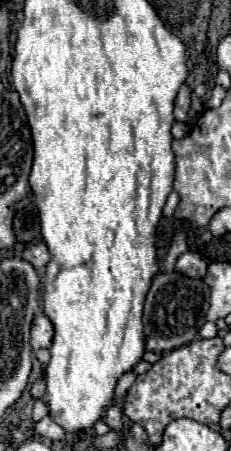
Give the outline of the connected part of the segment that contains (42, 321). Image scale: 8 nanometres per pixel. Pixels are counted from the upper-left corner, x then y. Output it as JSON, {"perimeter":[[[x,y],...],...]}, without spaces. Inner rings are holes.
{"perimeter":[[[36,313],[34,323],[32,323],[32,349],[38,351],[42,347],[50,347],[52,345],[52,337],[54,337],[54,325],[52,321],[44,315],[44,313]]]}

